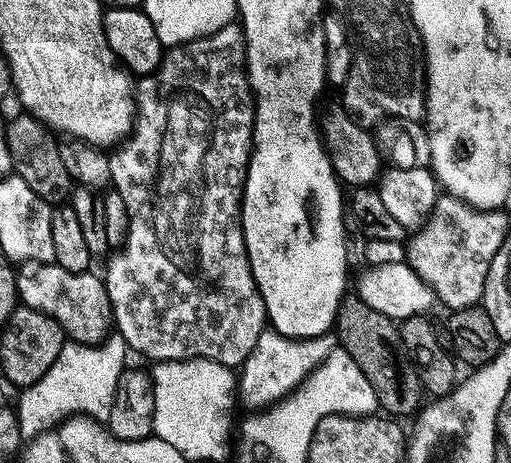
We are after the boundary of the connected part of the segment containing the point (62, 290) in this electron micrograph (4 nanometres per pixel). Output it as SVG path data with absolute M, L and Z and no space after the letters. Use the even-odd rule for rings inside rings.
M40 261L21 263L17 267L16 279L21 303L57 320L67 339L94 346L107 337L111 306L103 280L92 276L88 271L72 273L56 263Z

